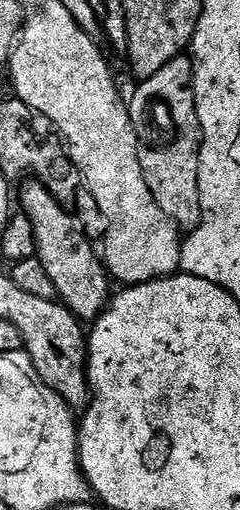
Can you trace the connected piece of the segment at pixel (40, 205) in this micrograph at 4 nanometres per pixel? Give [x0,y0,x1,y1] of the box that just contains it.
[19,181,113,323]

